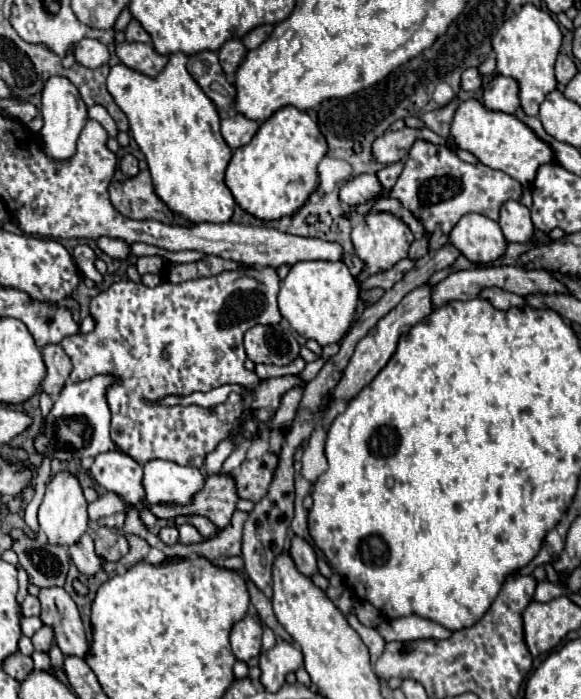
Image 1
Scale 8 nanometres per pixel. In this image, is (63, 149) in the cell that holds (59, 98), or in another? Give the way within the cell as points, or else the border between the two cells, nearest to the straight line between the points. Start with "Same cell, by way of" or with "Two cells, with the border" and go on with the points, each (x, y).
Same cell, by way of (63, 124)

